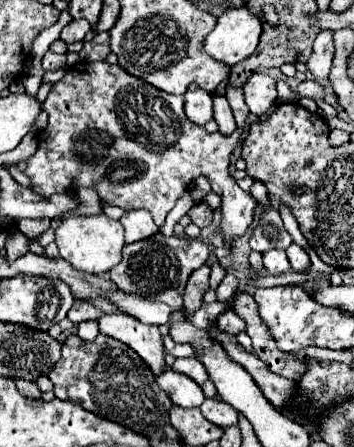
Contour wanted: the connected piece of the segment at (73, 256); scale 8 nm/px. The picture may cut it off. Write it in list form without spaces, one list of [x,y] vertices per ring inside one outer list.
[[[106,215],[70,217],[70,219],[62,221],[62,225],[56,229],[56,243],[60,249],[60,257],[66,259],[76,271],[104,275],[122,261],[124,229],[122,229],[120,221],[114,221]]]

